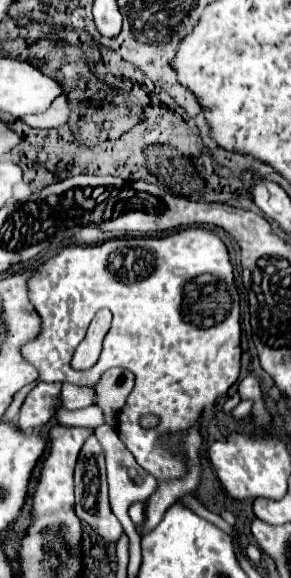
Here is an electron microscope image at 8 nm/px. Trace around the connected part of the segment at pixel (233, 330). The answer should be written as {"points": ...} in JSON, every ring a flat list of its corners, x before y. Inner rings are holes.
{"points":[[186,228,186,230,180,230,180,232,174,232,174,234,168,234,168,236,162,236,162,238,118,238,118,240,108,240,100,246,67,246,56,254,54,258,50,258,48,262,44,262,42,266,38,266,36,274,30,278,28,282,28,292,30,292,30,300,32,304,36,306,40,318,42,318,42,334,34,340,34,342,28,342,28,346,22,348,22,354,24,358,34,364,40,372,40,380,42,382,72,382,72,384,80,384,80,386,86,386,86,384,92,384,100,378,102,372,106,372,108,368,112,366,120,366,120,368,126,368,130,370,134,376,136,376,136,388,132,390,124,410,120,412,120,426,118,426,118,436,122,438,122,442,126,444,126,448,134,454,136,462,150,474,154,474,154,478,158,480,170,480,170,478,180,478,184,474,184,464,182,464,182,458,166,452,166,450,158,450,156,444,158,444,158,436,164,434,164,432,184,432,186,428,190,428,198,416,202,414,204,406,206,404,212,404,218,396,226,394,228,388,238,380,240,376,240,356,242,356,242,350,240,350,240,306,238,306,238,290,236,290,236,284,234,284,234,272,232,272,232,262,230,262,230,254,228,254,228,248,226,244,220,240,220,236,216,236,212,230,206,230,206,228],[100,308,110,308,112,314,114,314,114,320,112,320,112,328,110,332,106,334,104,338,104,348,102,348,102,354,98,358,98,362,84,370,84,372,76,372,68,362,72,360,72,354,74,350,78,348,78,344,84,340,86,336,86,330,94,318,94,314,100,310],[146,414,154,414,160,418,158,426,152,426,152,428,142,428,140,426,140,418,146,416]]}

